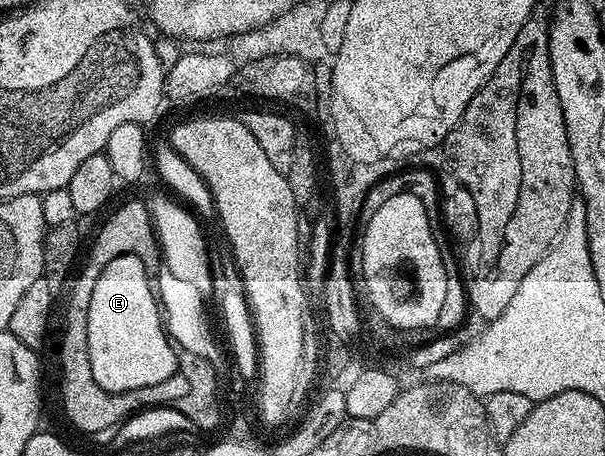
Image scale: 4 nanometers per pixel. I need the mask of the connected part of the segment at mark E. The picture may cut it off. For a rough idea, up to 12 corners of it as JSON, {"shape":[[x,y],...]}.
{"shape":[[139,256],[103,268],[87,323],[107,393],[162,383],[176,352]]}

